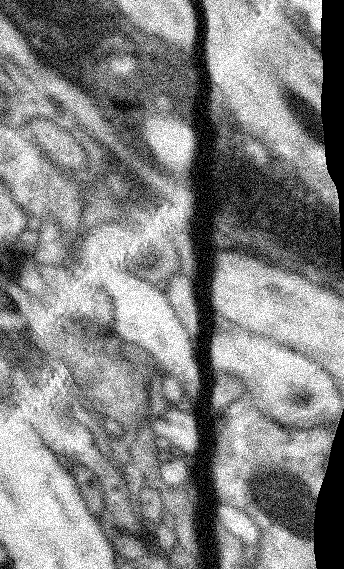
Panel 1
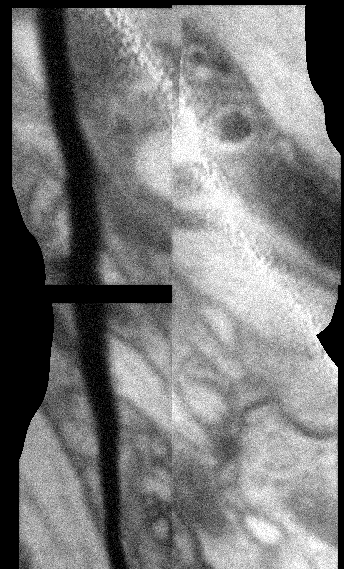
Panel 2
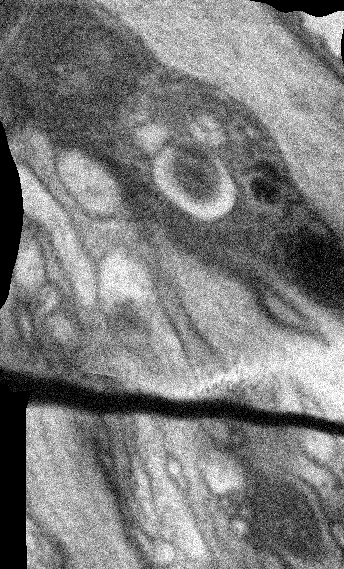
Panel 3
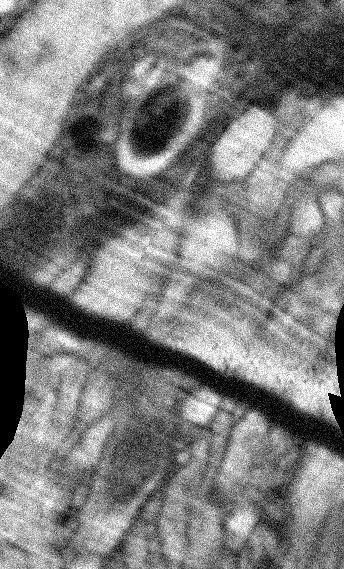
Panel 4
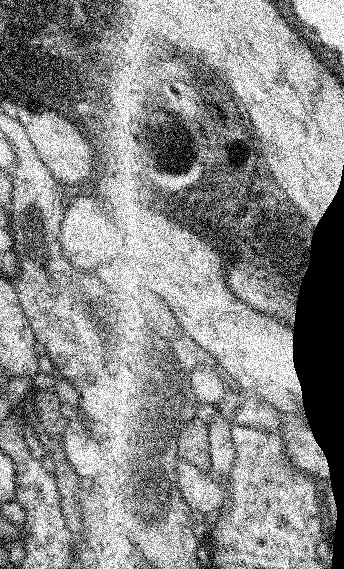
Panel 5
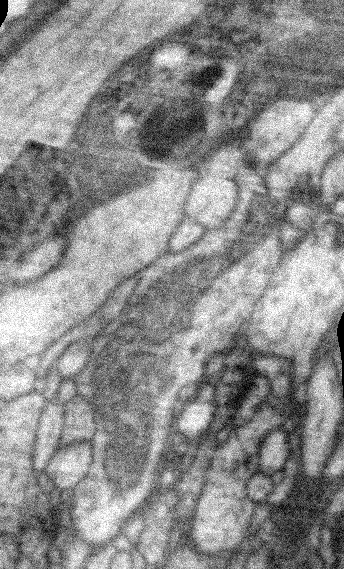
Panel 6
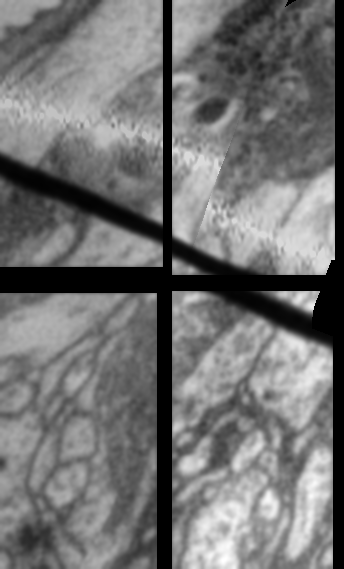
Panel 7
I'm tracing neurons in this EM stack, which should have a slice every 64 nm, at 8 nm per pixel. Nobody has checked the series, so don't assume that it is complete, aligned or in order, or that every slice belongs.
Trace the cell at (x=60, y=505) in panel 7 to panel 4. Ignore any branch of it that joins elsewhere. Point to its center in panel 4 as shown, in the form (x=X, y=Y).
(x=86, y=453)

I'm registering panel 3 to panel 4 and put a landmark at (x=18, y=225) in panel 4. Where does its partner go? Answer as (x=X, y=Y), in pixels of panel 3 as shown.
(x=332, y=260)

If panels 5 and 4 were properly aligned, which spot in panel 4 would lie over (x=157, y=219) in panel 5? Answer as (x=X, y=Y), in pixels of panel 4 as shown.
(x=156, y=209)

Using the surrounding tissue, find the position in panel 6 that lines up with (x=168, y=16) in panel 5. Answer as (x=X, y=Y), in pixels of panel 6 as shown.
(x=178, y=4)

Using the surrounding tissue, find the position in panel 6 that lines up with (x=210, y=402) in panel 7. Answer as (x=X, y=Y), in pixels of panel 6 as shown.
(x=214, y=351)

